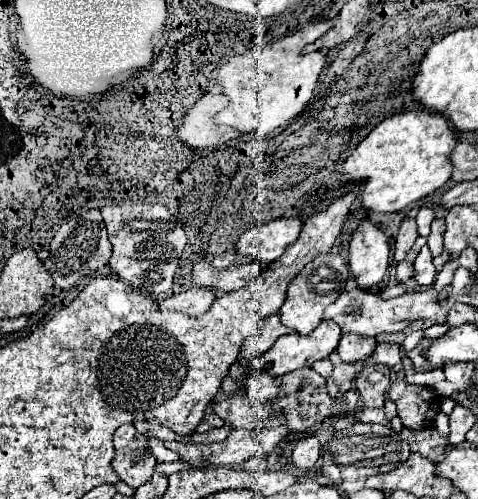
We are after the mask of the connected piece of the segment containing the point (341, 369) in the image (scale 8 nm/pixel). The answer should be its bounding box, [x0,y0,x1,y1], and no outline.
[327,353,353,397]

